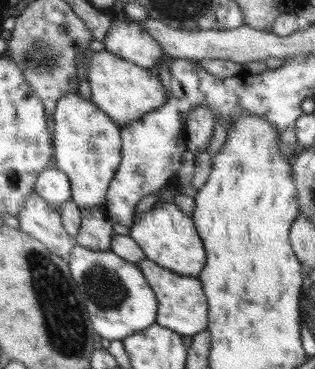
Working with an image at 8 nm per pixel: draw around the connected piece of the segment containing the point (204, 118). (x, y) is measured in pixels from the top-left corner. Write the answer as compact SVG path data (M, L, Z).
M194 107L188 113L188 123L185 128L186 148L190 154L200 154L209 147L216 120L208 107Z

